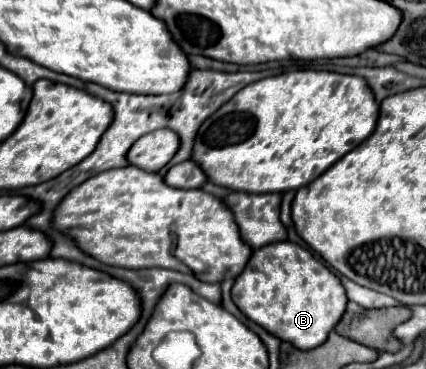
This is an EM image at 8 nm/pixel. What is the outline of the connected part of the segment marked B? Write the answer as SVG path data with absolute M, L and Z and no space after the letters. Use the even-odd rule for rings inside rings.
M278 241L256 249L244 271L236 277L232 299L250 321L298 349L322 345L348 305L342 281L308 249L292 241Z

